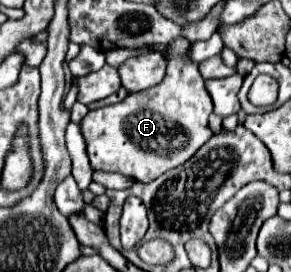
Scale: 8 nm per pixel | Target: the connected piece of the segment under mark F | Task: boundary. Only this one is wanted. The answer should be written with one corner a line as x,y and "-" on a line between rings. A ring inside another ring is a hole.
176,38
174,42
170,42
170,60
166,76
158,86
130,94
124,102
90,110
82,118
80,126
86,138
86,152
94,170
120,172
138,182
152,182
170,168
176,168
190,160
198,152
198,148
212,138
212,130
208,128
208,116
212,114
212,98
204,86
204,80
200,78
198,66
186,56
188,46
190,42
184,38

